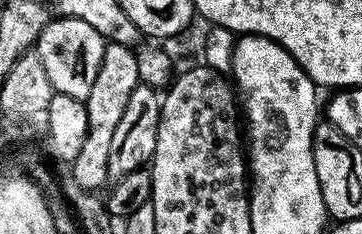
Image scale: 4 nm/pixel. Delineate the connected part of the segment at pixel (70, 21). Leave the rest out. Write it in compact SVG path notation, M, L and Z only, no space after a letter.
M72 16L52 18L41 30L37 41L39 64L43 67L42 75L46 83L50 87L52 84L58 95L84 102L89 98L89 90L93 90L93 82L97 80L97 70L101 68L101 58L106 49L103 36L97 34L97 30L89 26L89 22L81 22Z

